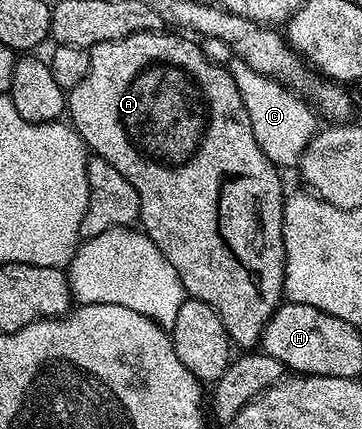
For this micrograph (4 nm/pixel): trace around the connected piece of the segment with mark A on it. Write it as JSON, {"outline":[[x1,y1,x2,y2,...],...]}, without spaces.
{"outline":[[172,31,163,33,139,33,117,41,103,41,90,49,90,71,86,71,86,79,78,83,66,97,66,117,76,134,84,140,85,146,95,156,104,157,114,171,118,171,138,191,140,204,139,224,142,232,153,241,162,255,170,261,182,281,187,296,194,301,206,303,206,307,214,307,214,315,222,319,222,327,226,327,229,342,237,350,252,351,259,346,260,337,264,333,266,323,274,315,274,311,282,304,284,297,284,203,286,192,280,182,281,170,258,147,258,139,254,139,254,131,250,127,250,115,246,115,246,103,242,103,242,95,238,95,238,86,229,75,223,64,211,61,199,44,192,42,184,35]]}

